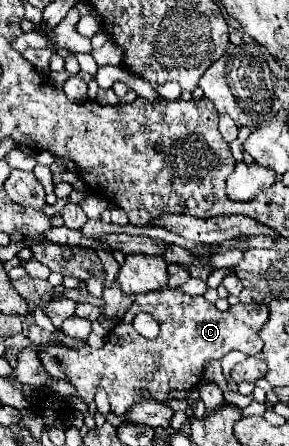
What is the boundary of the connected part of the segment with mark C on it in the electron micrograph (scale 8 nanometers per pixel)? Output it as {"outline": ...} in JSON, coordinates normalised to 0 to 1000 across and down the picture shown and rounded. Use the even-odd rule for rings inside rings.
{"outline":[[[564,648],[564,652],[474,661],[474,670],[439,693],[419,724],[377,742],[363,778],[315,783],[308,774],[294,774],[287,783],[239,783],[239,778],[211,778],[211,774],[163,774],[163,778],[135,783],[135,800],[142,800],[156,832],[183,850],[225,850],[225,854],[253,859],[266,872],[260,886],[294,895],[294,904],[322,899],[336,868],[356,868],[377,886],[384,917],[405,930],[426,930],[460,904],[481,904],[495,895],[481,886],[488,872],[509,872],[522,886],[536,886],[536,895],[585,899],[585,886],[578,886],[585,877],[678,870],[702,845],[702,827],[723,809],[765,805],[806,783],[841,787],[855,796],[896,796],[910,783],[910,765],[896,760],[889,747],[924,720],[931,720],[931,693],[910,679],[820,679],[820,684],[792,688],[792,697],[765,702],[737,679],[709,675],[709,666],[661,666],[619,648]],[[474,702],[516,702],[550,724],[550,751],[536,760],[495,760],[460,738],[460,711]]]}

